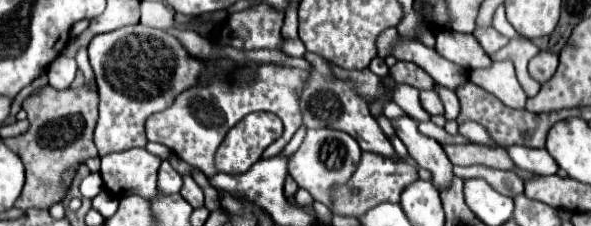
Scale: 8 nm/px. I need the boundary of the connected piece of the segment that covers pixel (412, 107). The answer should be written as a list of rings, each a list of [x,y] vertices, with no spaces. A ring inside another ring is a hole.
[[[397,83],[395,89],[393,89],[393,101],[407,113],[407,115],[413,115],[415,121],[425,121],[429,119],[429,113],[421,107],[419,99],[419,89],[407,85],[407,83]]]

